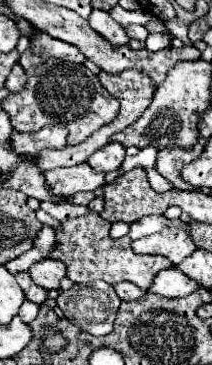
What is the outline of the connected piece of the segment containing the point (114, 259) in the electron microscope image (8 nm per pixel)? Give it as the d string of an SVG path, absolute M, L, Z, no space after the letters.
M90 212L88 216L82 218L74 218L70 222L62 222L60 230L56 232L56 250L52 252L50 258L64 262L68 268L68 278L76 284L90 284L96 280L116 284L128 280L142 290L148 290L154 284L154 278L160 270L174 268L174 264L168 262L168 258L136 254L128 246L128 240L112 240L108 236L108 230L110 222L106 222L96 212Z

